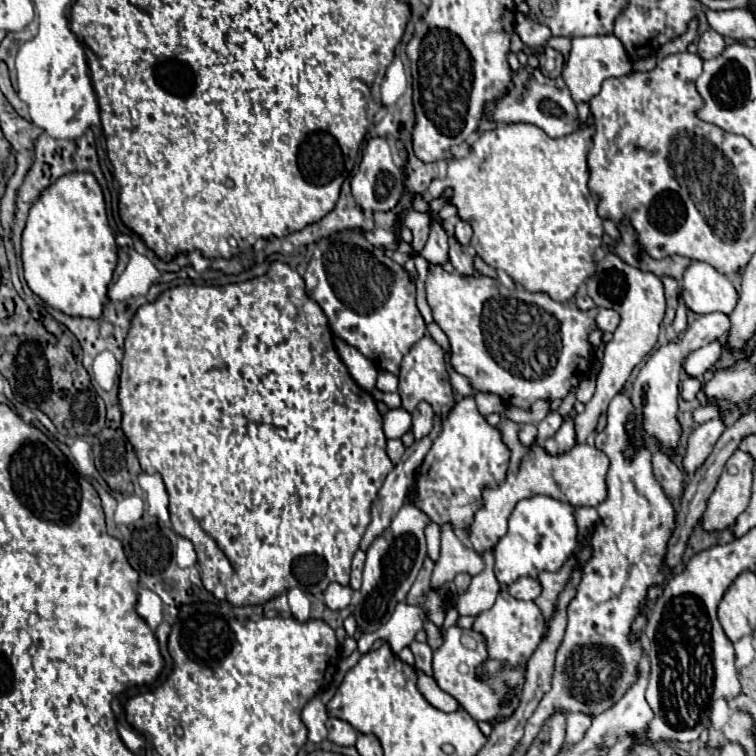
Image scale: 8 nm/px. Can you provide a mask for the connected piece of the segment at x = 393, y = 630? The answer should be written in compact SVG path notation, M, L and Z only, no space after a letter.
M399 603L391 619L379 631L361 636L357 641L357 649L361 654L367 653L376 640L384 639L389 641L395 653L399 653L403 647L409 647L417 631L423 629L423 621L425 621L425 611L421 607Z

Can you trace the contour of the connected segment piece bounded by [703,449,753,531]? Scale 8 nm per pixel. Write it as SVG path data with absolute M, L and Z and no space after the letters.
M737 449L727 465L737 467L737 473L731 475L725 469L719 477L719 483L709 497L707 509L703 513L703 529L707 531L723 531L731 527L735 519L747 509L751 499L753 457Z

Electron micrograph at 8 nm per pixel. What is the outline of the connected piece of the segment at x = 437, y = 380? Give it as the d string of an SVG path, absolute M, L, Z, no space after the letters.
M429 335L417 341L413 349L403 357L399 373L399 395L403 399L403 409L407 409L409 413L413 413L421 401L427 401L433 407L435 415L439 415L441 419L445 419L455 405L455 391L447 373L445 353Z

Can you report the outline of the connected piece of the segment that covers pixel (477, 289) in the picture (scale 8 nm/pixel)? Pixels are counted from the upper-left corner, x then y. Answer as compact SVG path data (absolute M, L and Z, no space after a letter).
M435 267L435 273L431 269L425 281L425 289L427 303L433 311L433 319L449 337L451 363L455 371L469 377L477 391L499 395L505 407L529 409L537 399L563 399L591 371L593 347L587 341L587 337L593 329L597 329L597 307L581 311L573 301L557 303L547 293L507 289L499 283L499 279L483 275L447 273L443 267Z

